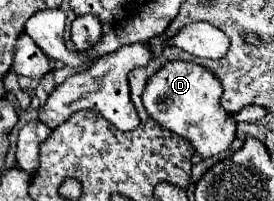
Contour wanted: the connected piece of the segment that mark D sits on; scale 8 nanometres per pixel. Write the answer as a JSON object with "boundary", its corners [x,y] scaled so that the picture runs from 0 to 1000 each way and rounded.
{"boundary":[[[620,308],[540,388],[518,507],[555,597],[686,697],[708,756],[752,796],[832,746],[861,687],[861,597],[810,537],[803,478],[810,418],[766,348],[708,308]]]}

